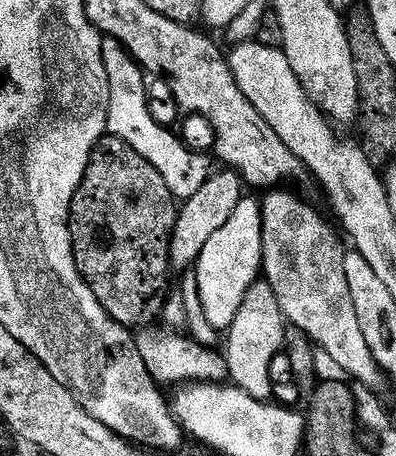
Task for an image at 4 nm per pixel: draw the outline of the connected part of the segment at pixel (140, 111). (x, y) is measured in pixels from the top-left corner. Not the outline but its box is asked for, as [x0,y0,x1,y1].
[101,38,209,200]

